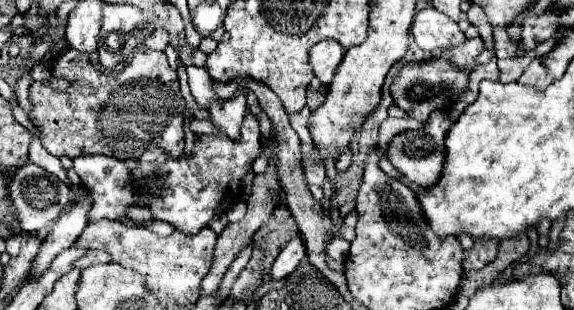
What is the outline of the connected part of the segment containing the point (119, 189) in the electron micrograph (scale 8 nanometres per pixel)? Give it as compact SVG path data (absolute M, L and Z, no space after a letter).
M106 155L76 157L74 159L74 171L82 179L82 185L88 187L92 191L92 195L94 195L94 205L92 205L90 221L98 221L98 219L120 219L120 217L126 217L126 209L130 205L138 205L132 199L130 171L124 167L122 161L106 157Z

